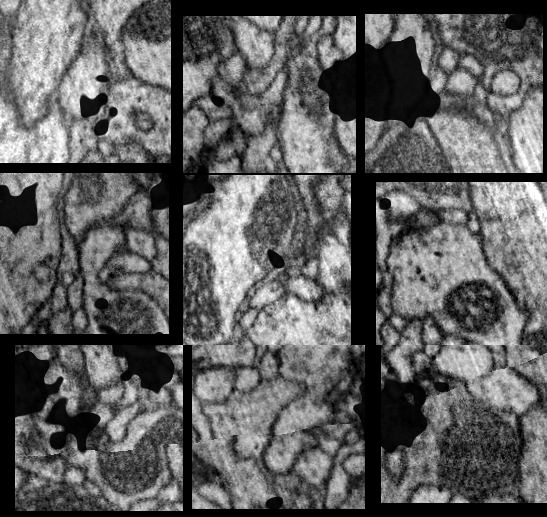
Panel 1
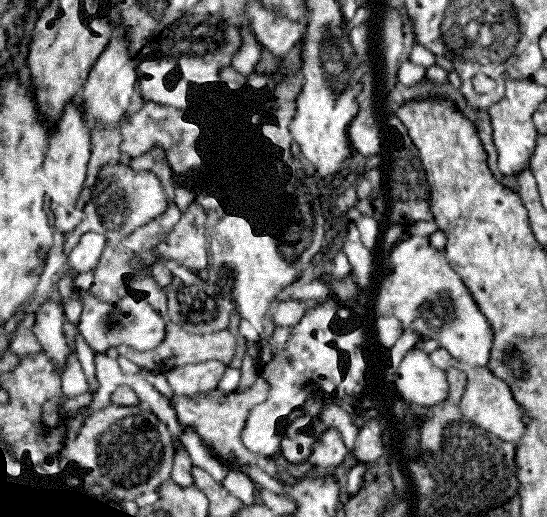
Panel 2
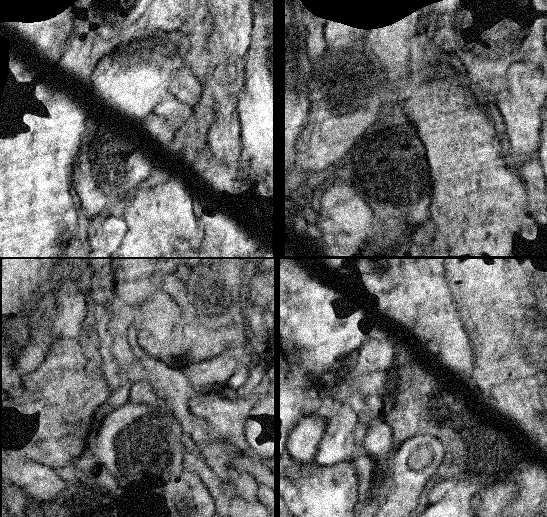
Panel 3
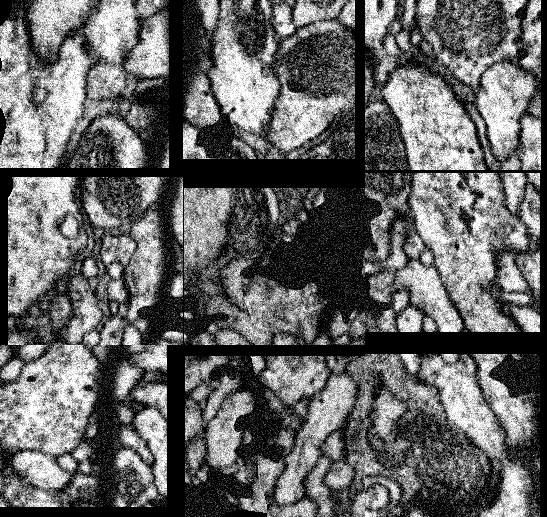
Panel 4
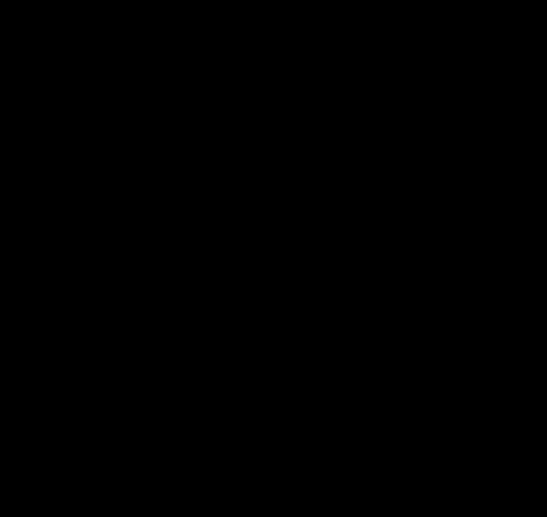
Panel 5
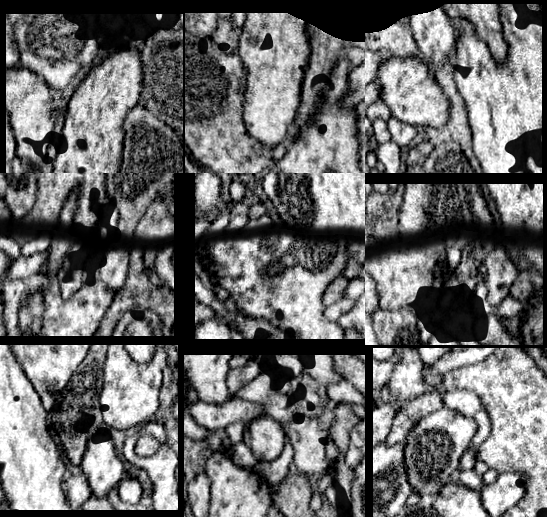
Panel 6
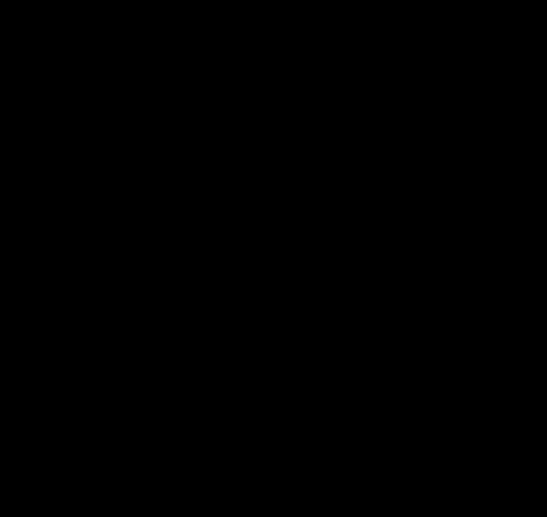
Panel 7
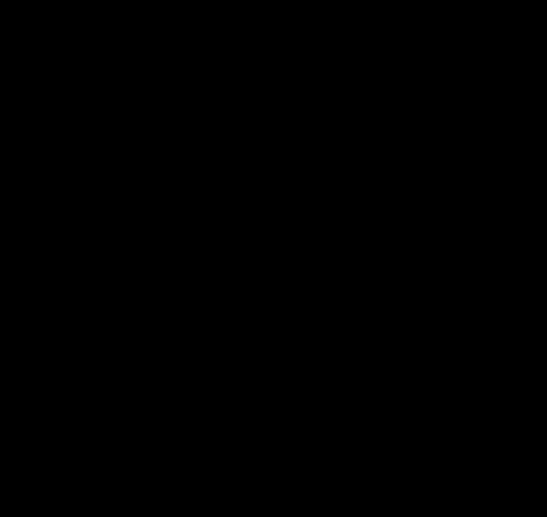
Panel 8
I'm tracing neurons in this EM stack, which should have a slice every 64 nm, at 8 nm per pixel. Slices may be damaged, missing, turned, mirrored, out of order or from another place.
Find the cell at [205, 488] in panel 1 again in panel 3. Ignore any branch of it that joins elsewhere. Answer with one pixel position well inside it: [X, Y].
[247, 489]

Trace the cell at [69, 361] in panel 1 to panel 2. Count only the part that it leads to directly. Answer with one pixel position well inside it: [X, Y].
[23, 342]

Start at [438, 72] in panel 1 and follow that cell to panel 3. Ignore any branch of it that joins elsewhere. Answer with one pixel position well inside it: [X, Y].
[418, 59]

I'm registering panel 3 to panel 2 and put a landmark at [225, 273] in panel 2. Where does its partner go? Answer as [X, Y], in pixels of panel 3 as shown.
[212, 236]

